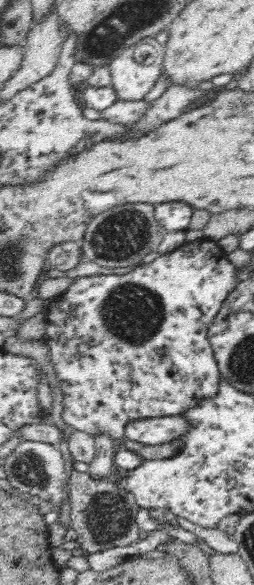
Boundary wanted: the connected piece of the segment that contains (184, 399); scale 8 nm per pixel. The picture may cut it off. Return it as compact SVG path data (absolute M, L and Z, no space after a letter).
M199 239L187 241L174 252L158 256L154 261L134 267L126 274L97 274L78 277L73 280L66 292L60 295L58 304L48 308L45 314L47 326L45 343L50 347L50 359L58 377L58 387L63 395L63 420L72 429L87 432L94 436L96 433L110 433L117 443L123 440L124 428L132 421L144 418L182 415L184 410L196 406L204 398L214 398L219 393L221 382L220 370L212 345L208 341L208 328L214 322L220 311L223 300L231 290L236 288L238 275L237 267L230 262L227 253L222 250L217 241Z

